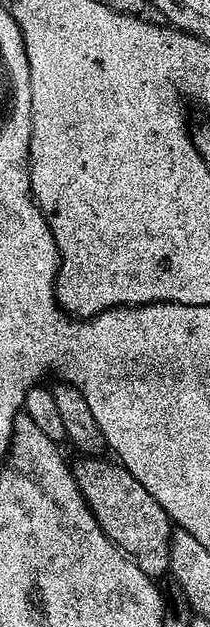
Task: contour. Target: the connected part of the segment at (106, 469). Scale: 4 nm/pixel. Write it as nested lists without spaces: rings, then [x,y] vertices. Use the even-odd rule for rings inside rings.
[[[81,457],[78,460],[78,463],[72,464],[73,476],[103,533],[129,558],[134,559],[143,573],[154,577],[164,576],[169,569],[175,530],[169,514],[120,463],[108,463],[105,457]]]

